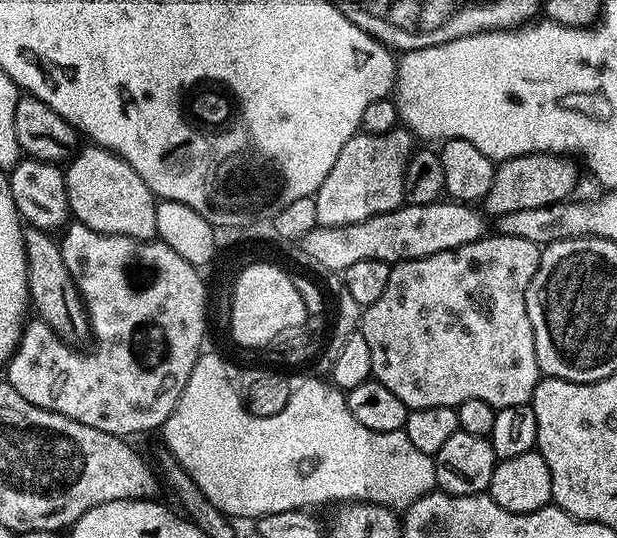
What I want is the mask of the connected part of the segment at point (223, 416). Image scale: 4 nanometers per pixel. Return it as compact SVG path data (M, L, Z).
M218 351L206 352L199 352L196 363L192 367L192 375L188 375L188 383L184 387L172 415L162 426L160 436L166 440L163 441L165 448L169 449L170 454L182 464L184 471L188 471L188 475L196 483L196 487L200 487L200 491L204 491L206 498L220 512L225 513L227 517L231 519L239 519L238 517L257 519L264 515L274 515L276 511L309 510L314 507L310 505L326 505L329 501L334 501L333 503L367 501L370 505L385 505L388 509L405 511L412 503L416 503L416 499L420 499L424 494L431 492L435 488L436 467L434 466L433 456L418 450L410 442L406 432L401 429L396 431L372 431L368 427L364 427L364 423L352 419L352 415L348 411L346 393L336 388L329 380L319 379L311 375L307 376L307 381L303 385L295 384L291 388L288 403L284 403L284 407L276 415L271 417L246 417L246 413L242 413L242 409L238 409L238 401L234 401L234 393L230 393L230 385L226 385L226 381L222 381L222 365L218 365L218 360L223 357L223 354Z

